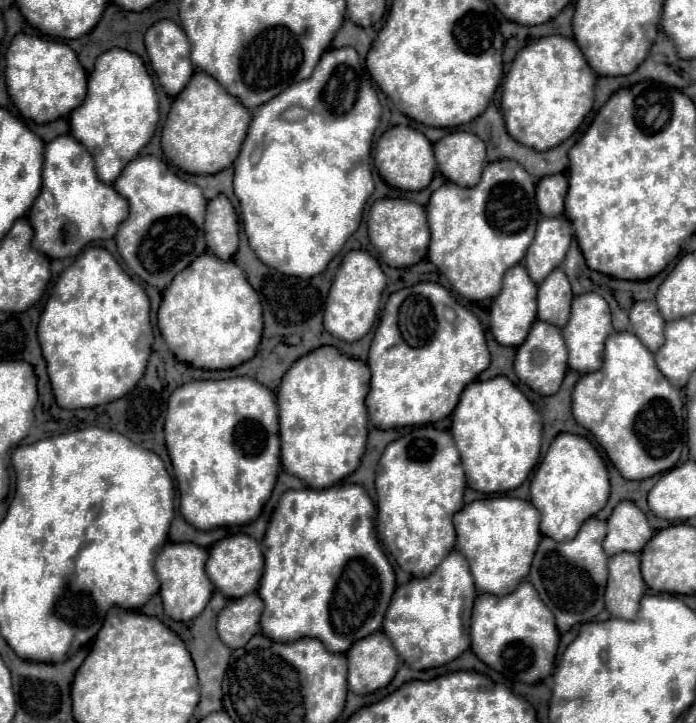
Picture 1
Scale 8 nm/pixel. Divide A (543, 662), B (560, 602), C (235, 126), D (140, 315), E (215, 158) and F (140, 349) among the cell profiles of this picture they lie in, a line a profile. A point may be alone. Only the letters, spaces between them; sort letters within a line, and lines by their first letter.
A
B
C E
D F

